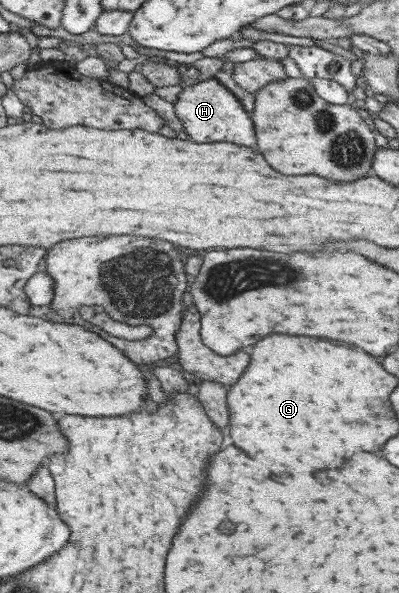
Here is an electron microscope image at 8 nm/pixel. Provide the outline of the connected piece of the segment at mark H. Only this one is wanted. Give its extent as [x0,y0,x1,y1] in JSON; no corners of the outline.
[174,78,257,147]

